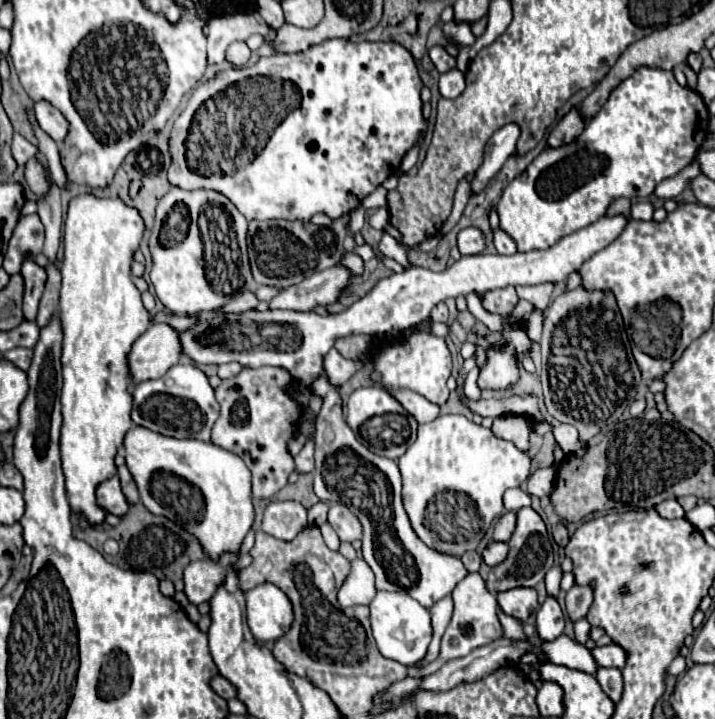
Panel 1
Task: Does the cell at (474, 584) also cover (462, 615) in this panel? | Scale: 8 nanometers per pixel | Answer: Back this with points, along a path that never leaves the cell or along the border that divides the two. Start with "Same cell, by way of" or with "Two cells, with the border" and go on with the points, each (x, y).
Same cell, by way of (469, 611)

